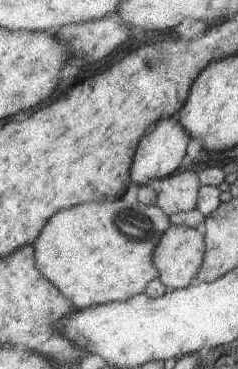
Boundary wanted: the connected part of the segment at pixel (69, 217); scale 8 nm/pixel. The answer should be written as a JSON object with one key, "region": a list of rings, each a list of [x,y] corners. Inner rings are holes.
{"region":[[[122,197],[60,210],[44,223],[32,244],[35,265],[75,308],[128,300],[158,277],[151,254],[170,224],[160,207],[138,201],[129,205]]]}

